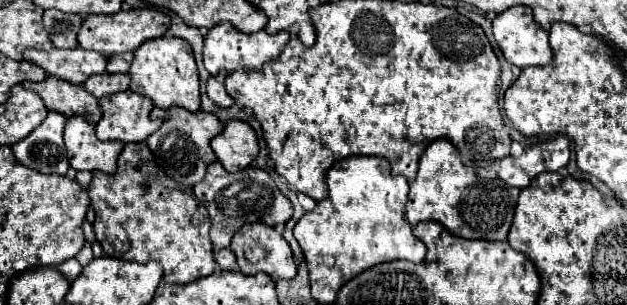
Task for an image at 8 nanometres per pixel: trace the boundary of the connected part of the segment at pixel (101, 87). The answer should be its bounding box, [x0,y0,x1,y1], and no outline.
[83,73,129,99]

